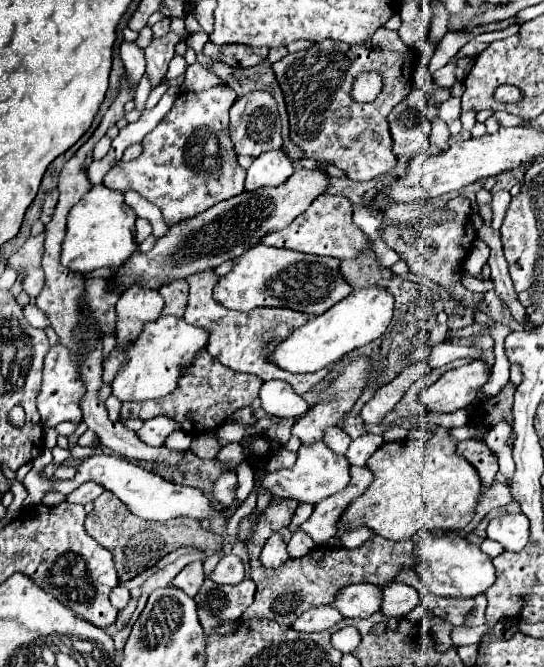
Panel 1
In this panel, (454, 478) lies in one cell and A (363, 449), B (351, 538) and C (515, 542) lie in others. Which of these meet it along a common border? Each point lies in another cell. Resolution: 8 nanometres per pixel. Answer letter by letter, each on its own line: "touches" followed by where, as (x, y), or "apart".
A: touches (373, 452)
B: touches (359, 526)
C: apart

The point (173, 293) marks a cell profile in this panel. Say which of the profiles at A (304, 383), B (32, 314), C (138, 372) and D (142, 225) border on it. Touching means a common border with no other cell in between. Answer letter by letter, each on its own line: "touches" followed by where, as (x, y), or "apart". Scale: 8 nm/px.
A: touches (187, 296)
B: apart
C: touches (172, 314)
D: apart

